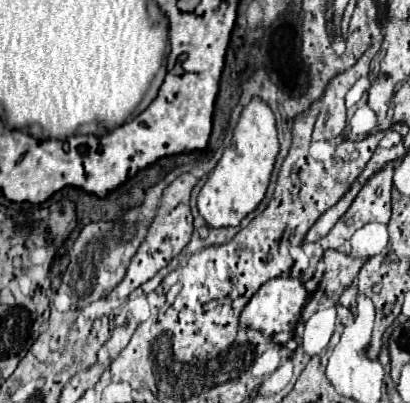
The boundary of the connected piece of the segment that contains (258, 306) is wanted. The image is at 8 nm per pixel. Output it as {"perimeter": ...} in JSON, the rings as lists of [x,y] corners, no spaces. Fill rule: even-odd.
{"perimeter":[[[273,278],[265,282],[259,292],[249,300],[249,304],[241,312],[241,324],[249,326],[253,330],[259,330],[263,334],[277,334],[277,332],[289,332],[293,328],[293,322],[301,316],[301,310],[307,302],[307,290],[297,278]]]}

